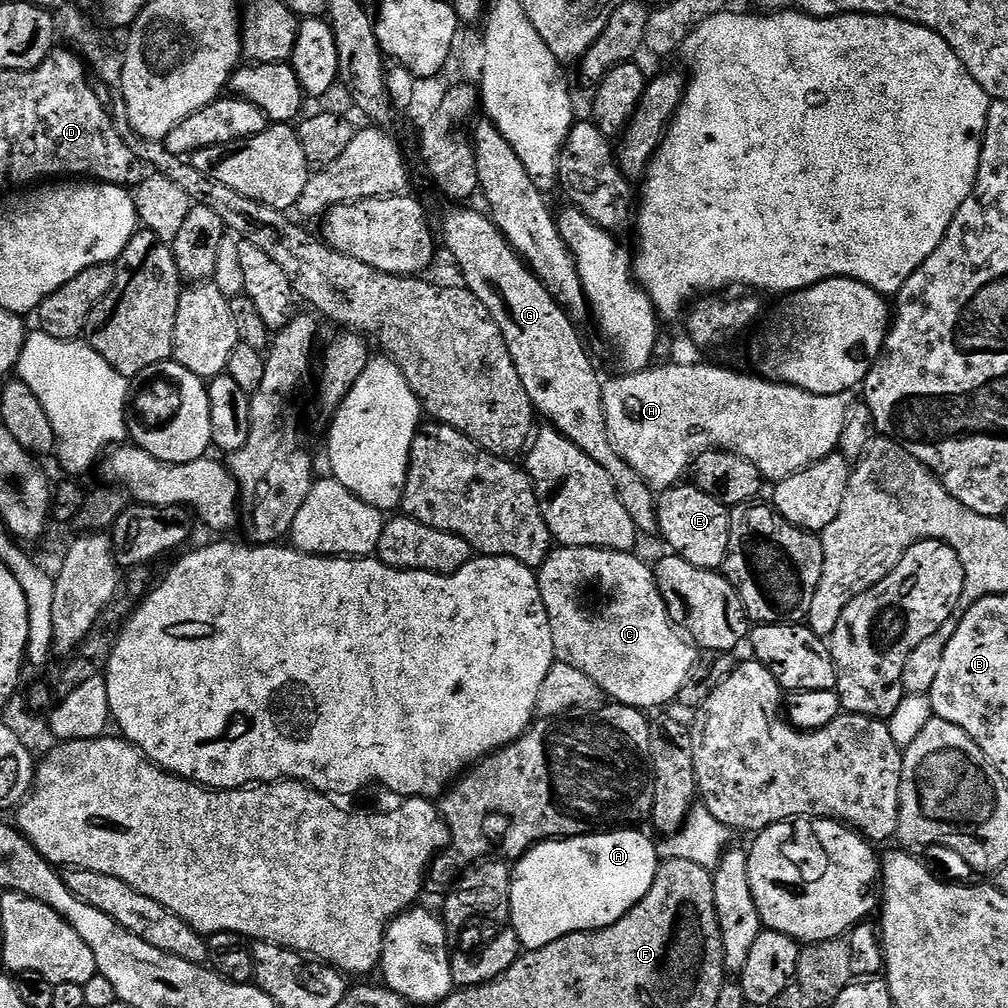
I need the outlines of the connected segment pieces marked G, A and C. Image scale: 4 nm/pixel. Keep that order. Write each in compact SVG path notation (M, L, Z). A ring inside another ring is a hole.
M452 206L440 224L441 230L444 231L444 244L448 247L449 254L456 259L461 274L464 275L463 287L468 288L477 296L494 318L494 322L498 324L506 340L506 346L509 347L510 357L513 358L518 375L522 378L522 383L532 399L535 411L541 417L544 415L548 419L545 421L551 427L561 432L570 442L574 442L578 450L594 458L594 462L598 462L598 466L602 466L602 470L610 474L616 487L616 496L622 502L622 506L626 506L626 514L630 514L637 533L655 533L658 528L656 523L657 493L622 459L616 447L612 445L604 413L602 376L596 373L596 368L592 365L587 350L584 349L584 340L580 337L579 330L576 329L579 327L546 290L546 286L542 286L542 282L521 260L520 255L508 245L508 239L497 230L491 215L481 212L471 212L468 206Z
M605 830L590 836L569 836L563 840L546 840L543 844L535 844L527 854L515 861L512 887L508 894L508 906L510 917L512 916L510 927L518 934L521 949L535 950L542 946L550 946L550 942L558 942L558 938L566 938L566 934L597 932L600 928L605 928L614 922L618 922L631 908L638 906L638 902L642 902L642 898L646 898L650 886L654 886L656 871L660 869L662 863L658 844L655 844L646 833L640 831L644 830Z
M557 547L549 552L544 560L543 566L538 569L538 579L540 582L540 593L542 594L542 602L546 606L546 614L550 618L550 630L554 634L554 650L556 651L556 659L559 663L569 664L578 670L582 670L590 678L594 678L597 686L604 691L605 697L611 698L615 703L625 704L631 708L641 710L660 710L679 697L682 690L682 682L686 682L686 674L690 674L690 670L694 666L698 655L697 649L682 635L679 628L672 623L672 619L668 616L668 611L664 605L658 586L656 585L656 574L651 567L648 568L642 561L632 552L615 552L609 548L565 548ZM591 592L597 592L600 600L604 605L601 608L595 608L592 604L587 604L588 595Z

